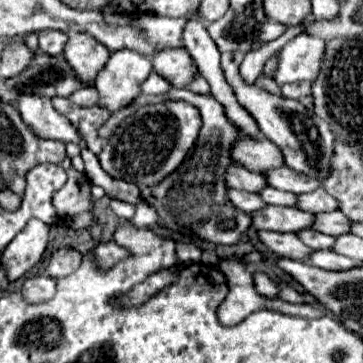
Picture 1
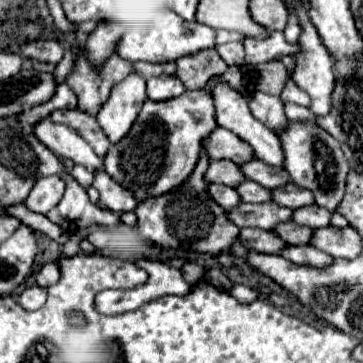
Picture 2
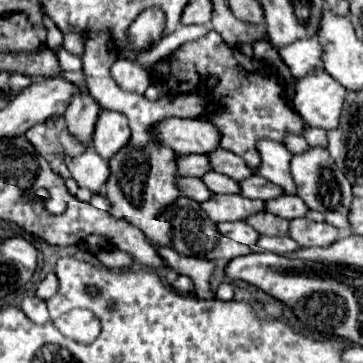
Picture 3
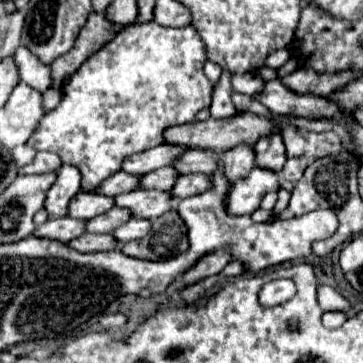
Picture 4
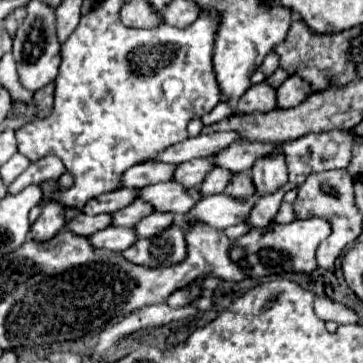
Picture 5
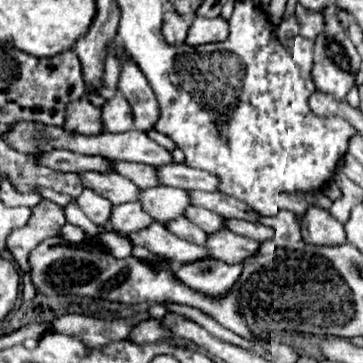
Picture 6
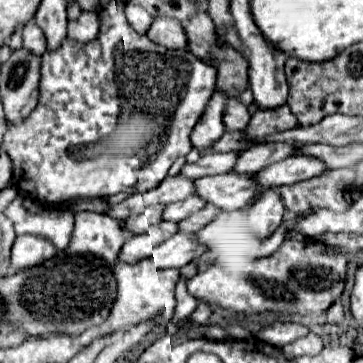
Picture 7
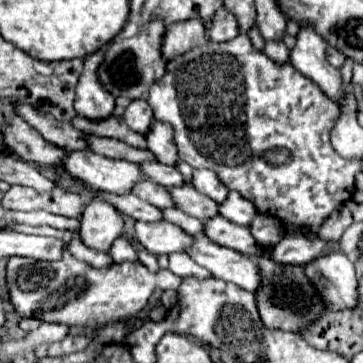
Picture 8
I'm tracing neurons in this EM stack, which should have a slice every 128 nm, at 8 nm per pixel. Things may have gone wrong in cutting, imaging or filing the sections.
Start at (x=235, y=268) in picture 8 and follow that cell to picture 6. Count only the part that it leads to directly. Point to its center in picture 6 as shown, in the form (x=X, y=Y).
(x=158, y=237)

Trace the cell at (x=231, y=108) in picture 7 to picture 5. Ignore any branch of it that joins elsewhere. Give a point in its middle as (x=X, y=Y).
(x=261, y=98)

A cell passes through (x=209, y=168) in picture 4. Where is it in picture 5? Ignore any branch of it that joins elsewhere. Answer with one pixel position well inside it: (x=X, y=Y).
(x=240, y=156)

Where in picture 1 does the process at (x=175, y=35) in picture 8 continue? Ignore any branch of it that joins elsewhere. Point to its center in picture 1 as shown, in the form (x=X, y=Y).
(x=290, y=9)

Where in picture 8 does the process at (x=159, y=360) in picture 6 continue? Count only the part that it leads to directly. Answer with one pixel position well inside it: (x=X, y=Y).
(x=222, y=314)

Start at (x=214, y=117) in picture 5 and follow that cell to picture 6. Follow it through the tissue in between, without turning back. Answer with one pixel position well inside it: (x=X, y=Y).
(x=163, y=140)

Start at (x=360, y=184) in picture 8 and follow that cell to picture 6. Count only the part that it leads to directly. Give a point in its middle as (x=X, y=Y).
(x=360, y=148)

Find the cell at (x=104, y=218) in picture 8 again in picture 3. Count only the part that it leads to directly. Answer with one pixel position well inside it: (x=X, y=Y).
(x=83, y=112)

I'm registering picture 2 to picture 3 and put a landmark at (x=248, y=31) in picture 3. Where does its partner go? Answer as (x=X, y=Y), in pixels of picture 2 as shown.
(x=256, y=33)

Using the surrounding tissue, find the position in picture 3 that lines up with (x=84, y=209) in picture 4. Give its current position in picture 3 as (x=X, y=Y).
(x=270, y=207)

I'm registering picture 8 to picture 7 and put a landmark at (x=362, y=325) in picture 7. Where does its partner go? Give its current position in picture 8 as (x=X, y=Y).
(x=0, y=318)

